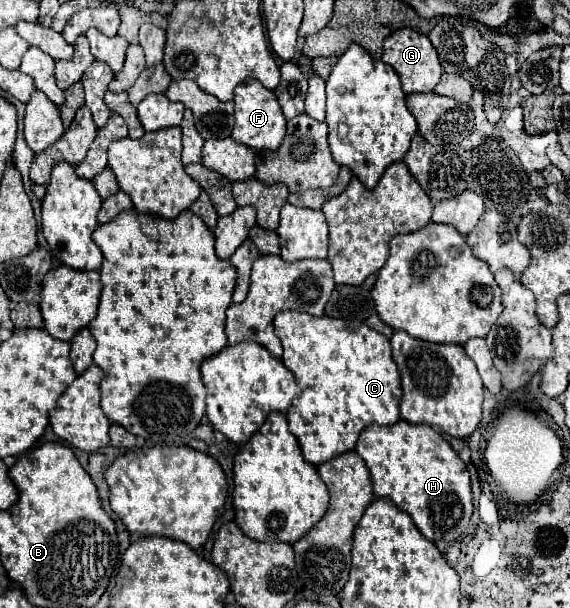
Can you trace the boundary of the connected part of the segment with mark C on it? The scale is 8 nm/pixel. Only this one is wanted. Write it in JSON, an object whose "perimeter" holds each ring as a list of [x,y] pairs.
{"perimeter":[[[280,312],[274,318],[276,336],[282,342],[284,366],[294,374],[302,394],[290,406],[286,418],[290,432],[298,438],[306,462],[318,466],[344,452],[354,450],[358,434],[368,426],[390,426],[400,420],[402,384],[396,362],[390,356],[390,342],[380,332],[374,332],[356,320],[338,320],[328,316],[310,316],[304,312]]]}

